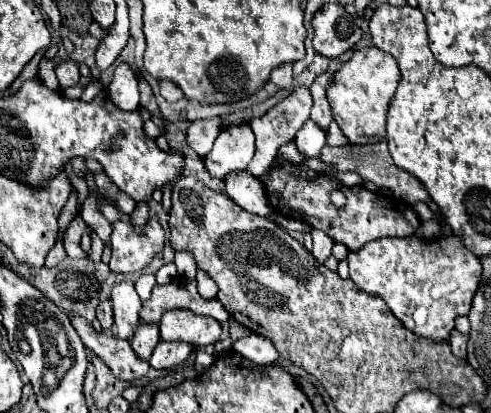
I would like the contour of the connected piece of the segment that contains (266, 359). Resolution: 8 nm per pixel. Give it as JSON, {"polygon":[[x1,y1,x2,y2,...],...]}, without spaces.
{"polygon":[[250,333,248,337,236,341,234,349,236,353,240,353,242,357,250,359,256,365,272,365,278,361,278,351,274,349,272,341,258,333]]}

